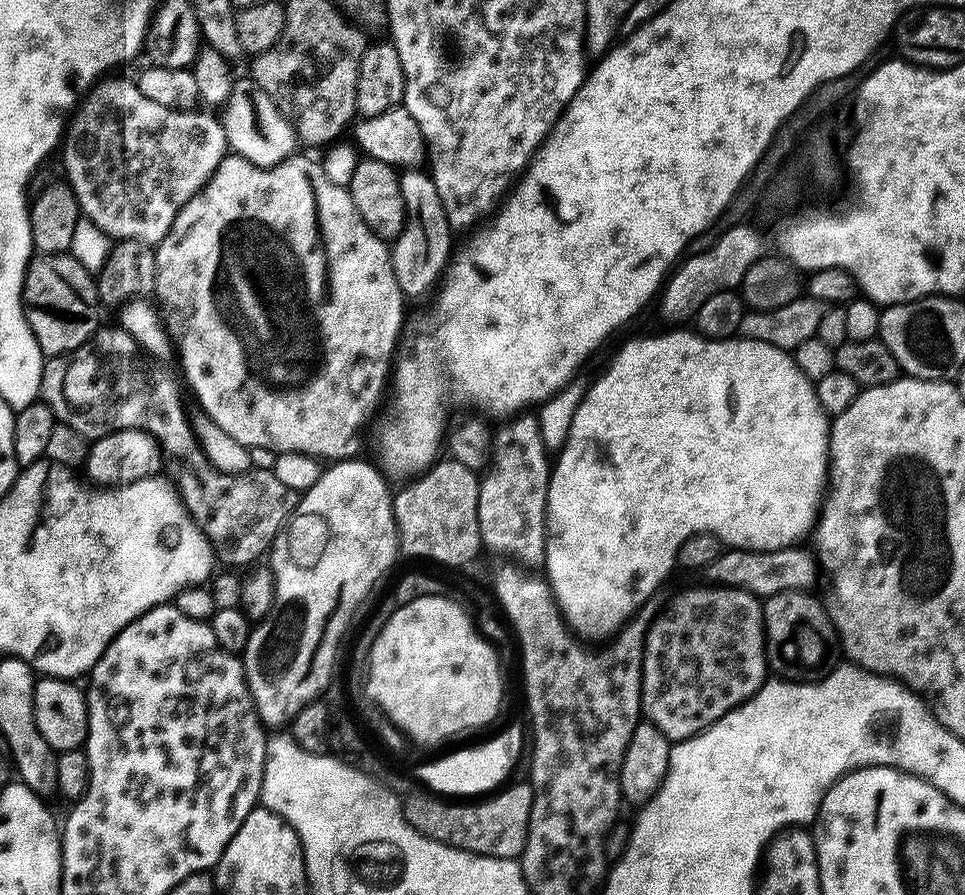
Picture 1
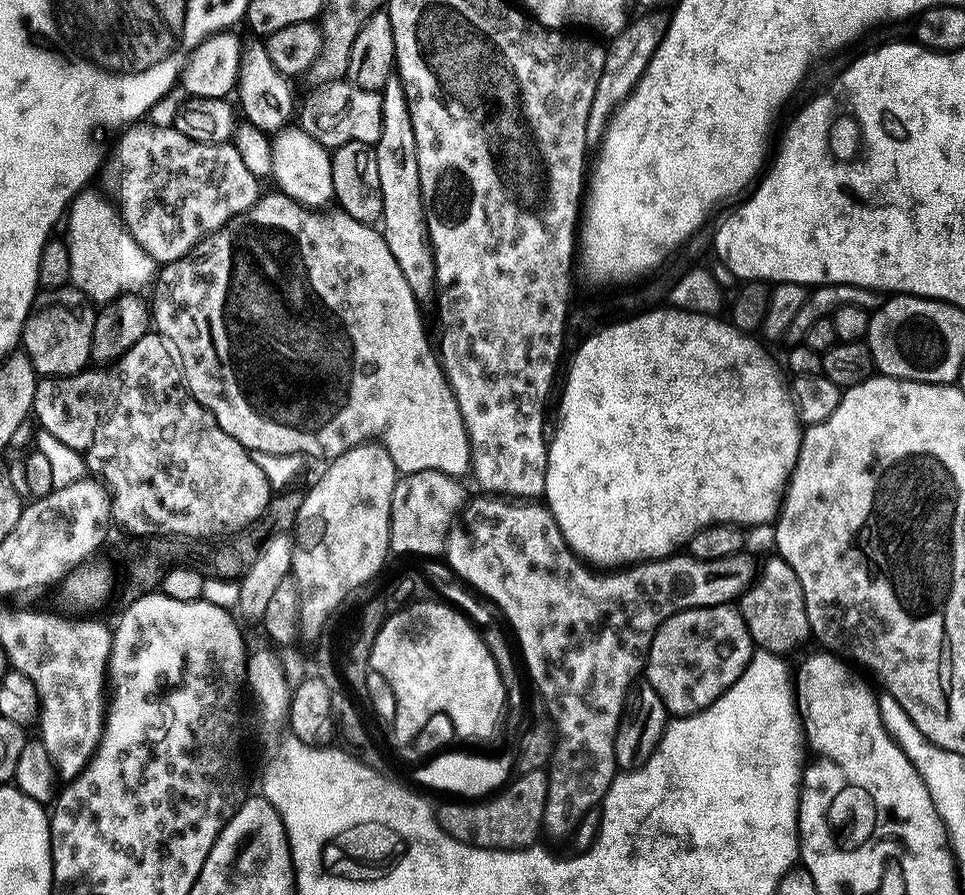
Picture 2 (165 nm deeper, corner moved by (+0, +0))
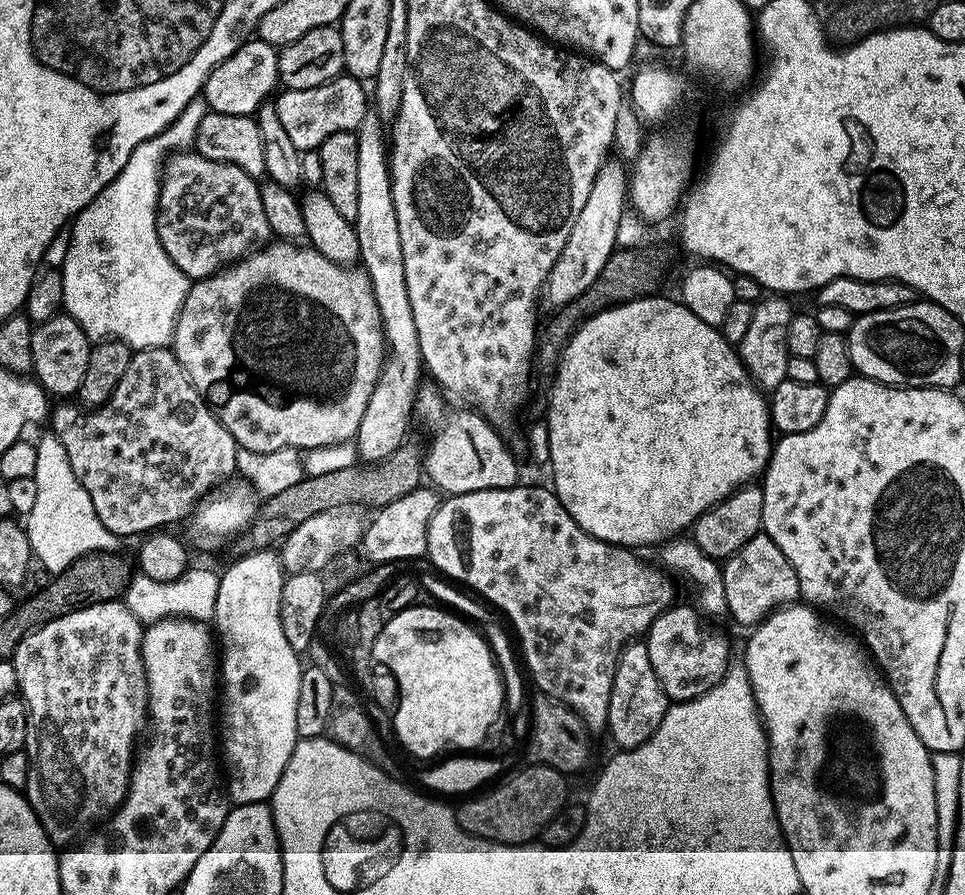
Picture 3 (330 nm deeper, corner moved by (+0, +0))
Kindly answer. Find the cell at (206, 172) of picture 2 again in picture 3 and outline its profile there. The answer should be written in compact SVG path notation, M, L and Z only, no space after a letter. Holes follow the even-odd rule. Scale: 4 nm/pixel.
M195 150L174 152L168 157L156 206L156 229L162 242L162 250L170 254L174 266L186 273L192 282L217 275L228 265L247 256L254 246L263 245L270 236L266 210L262 210L260 184L254 177L238 166L211 160Z

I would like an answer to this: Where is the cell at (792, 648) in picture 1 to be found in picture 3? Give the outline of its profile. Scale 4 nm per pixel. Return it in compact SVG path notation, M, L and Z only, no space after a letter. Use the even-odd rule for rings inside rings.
M758 535L750 538L738 554L723 561L724 585L726 586L727 615L733 616L740 624L755 626L768 615L769 612L785 607L801 599L800 587L798 586L798 574L794 574L794 566L774 546L769 536Z

